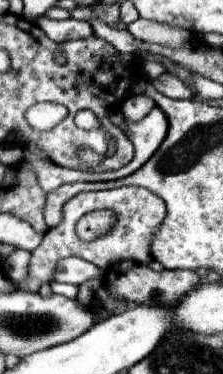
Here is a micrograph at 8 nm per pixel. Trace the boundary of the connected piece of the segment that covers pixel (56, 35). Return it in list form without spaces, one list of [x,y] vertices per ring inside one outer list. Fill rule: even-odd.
[[[44,16],[36,18],[34,24],[38,24],[46,36],[54,42],[66,42],[66,40],[76,40],[76,38],[86,38],[86,36],[92,36],[92,28],[88,22],[80,22],[80,20],[74,20],[74,18],[68,18],[68,20],[48,20]]]

